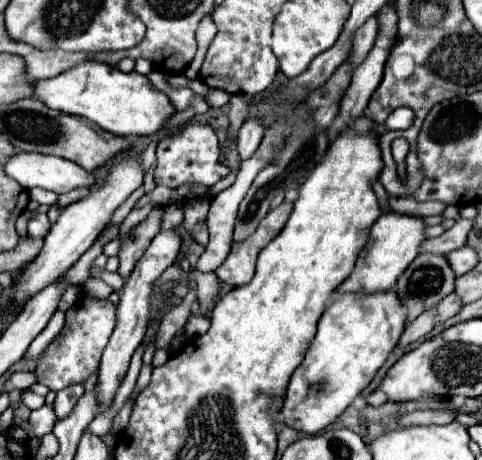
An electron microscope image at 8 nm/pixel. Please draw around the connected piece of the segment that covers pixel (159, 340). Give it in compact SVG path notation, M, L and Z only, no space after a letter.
M190 290L188 296L182 300L182 304L174 306L172 310L168 310L164 316L162 316L162 322L160 322L160 330L156 334L156 348L166 348L174 336L174 332L178 332L180 328L184 328L188 316L190 316L190 306L196 298L196 290Z

